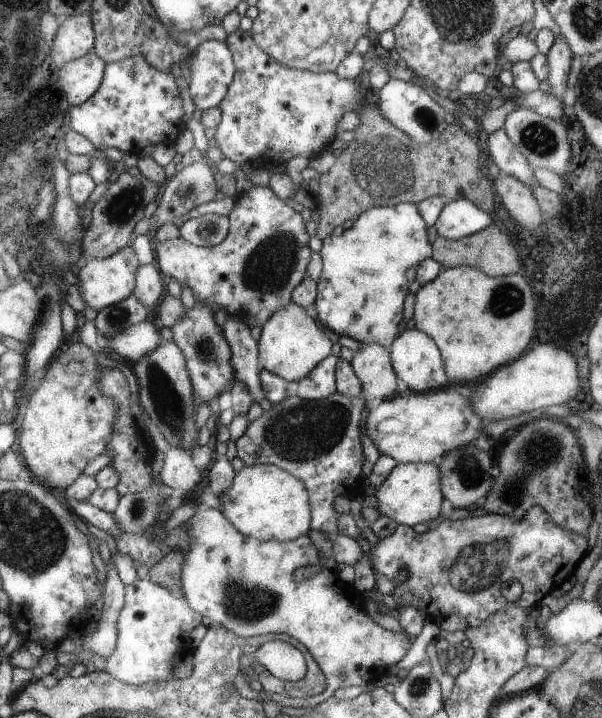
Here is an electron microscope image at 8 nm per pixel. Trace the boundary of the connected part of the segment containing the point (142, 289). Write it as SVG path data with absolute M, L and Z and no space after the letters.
M154 263L140 265L136 273L136 290L134 296L148 310L154 308L158 304L158 300L162 298L160 294L164 294L164 284L162 284L162 274L156 268Z

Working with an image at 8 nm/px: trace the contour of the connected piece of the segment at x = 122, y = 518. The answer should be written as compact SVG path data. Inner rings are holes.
M153 485L139 493L119 497L118 506L113 513L123 533L140 532L156 521L160 501L166 500L171 491L166 485Z

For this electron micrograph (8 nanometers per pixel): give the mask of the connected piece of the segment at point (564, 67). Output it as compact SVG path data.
M563 34L556 37L547 54L549 62L549 77L547 79L552 88L550 93L556 95L560 100L564 92L568 92L567 86L574 58L575 54L572 52L567 38Z

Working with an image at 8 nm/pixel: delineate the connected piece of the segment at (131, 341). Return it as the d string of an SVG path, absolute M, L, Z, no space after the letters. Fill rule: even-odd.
M148 320L136 323L121 333L106 338L112 351L134 362L152 352L162 341L160 331Z

